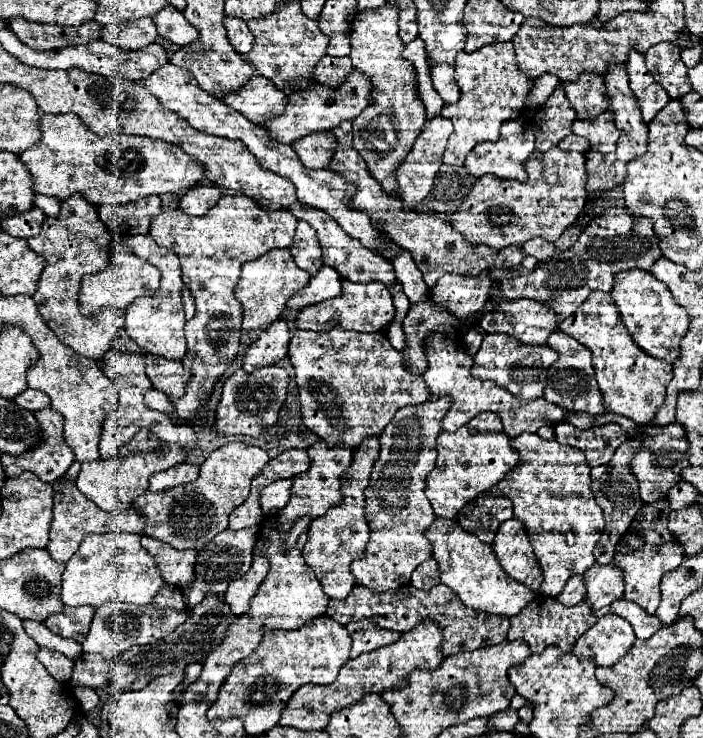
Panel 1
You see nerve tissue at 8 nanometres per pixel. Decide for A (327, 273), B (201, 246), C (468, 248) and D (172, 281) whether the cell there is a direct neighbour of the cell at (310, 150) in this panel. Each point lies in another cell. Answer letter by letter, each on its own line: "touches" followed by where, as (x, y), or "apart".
A: apart
B: apart
C: touches (335, 147)
D: apart

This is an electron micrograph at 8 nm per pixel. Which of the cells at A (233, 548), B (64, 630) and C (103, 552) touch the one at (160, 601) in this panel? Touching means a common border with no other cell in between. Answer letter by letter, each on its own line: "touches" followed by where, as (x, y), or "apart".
A: touches (183, 598)
B: apart
C: touches (157, 592)

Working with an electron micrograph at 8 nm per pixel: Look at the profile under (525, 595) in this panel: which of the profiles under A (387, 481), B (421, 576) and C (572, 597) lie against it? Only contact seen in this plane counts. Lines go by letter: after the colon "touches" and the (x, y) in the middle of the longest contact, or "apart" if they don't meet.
A: touches (427, 538)
B: touches (438, 569)
C: apart

